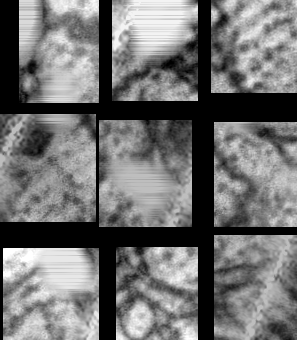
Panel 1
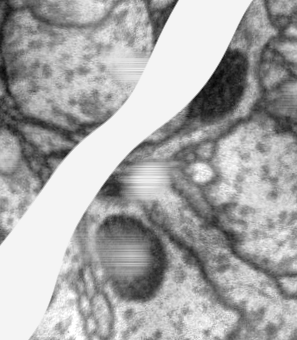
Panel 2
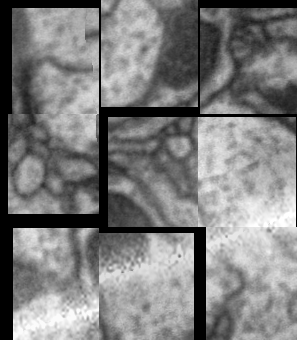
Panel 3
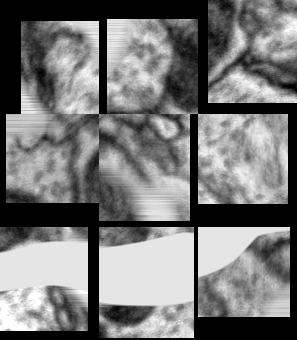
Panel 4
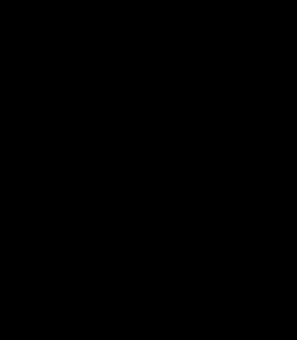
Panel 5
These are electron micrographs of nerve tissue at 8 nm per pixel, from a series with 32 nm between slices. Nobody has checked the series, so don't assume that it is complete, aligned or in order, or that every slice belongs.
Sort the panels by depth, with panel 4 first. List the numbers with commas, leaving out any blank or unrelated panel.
4, 3, 2, 1

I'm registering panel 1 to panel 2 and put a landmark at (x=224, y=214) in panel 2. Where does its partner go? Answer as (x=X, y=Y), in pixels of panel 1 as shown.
(x=228, y=55)

